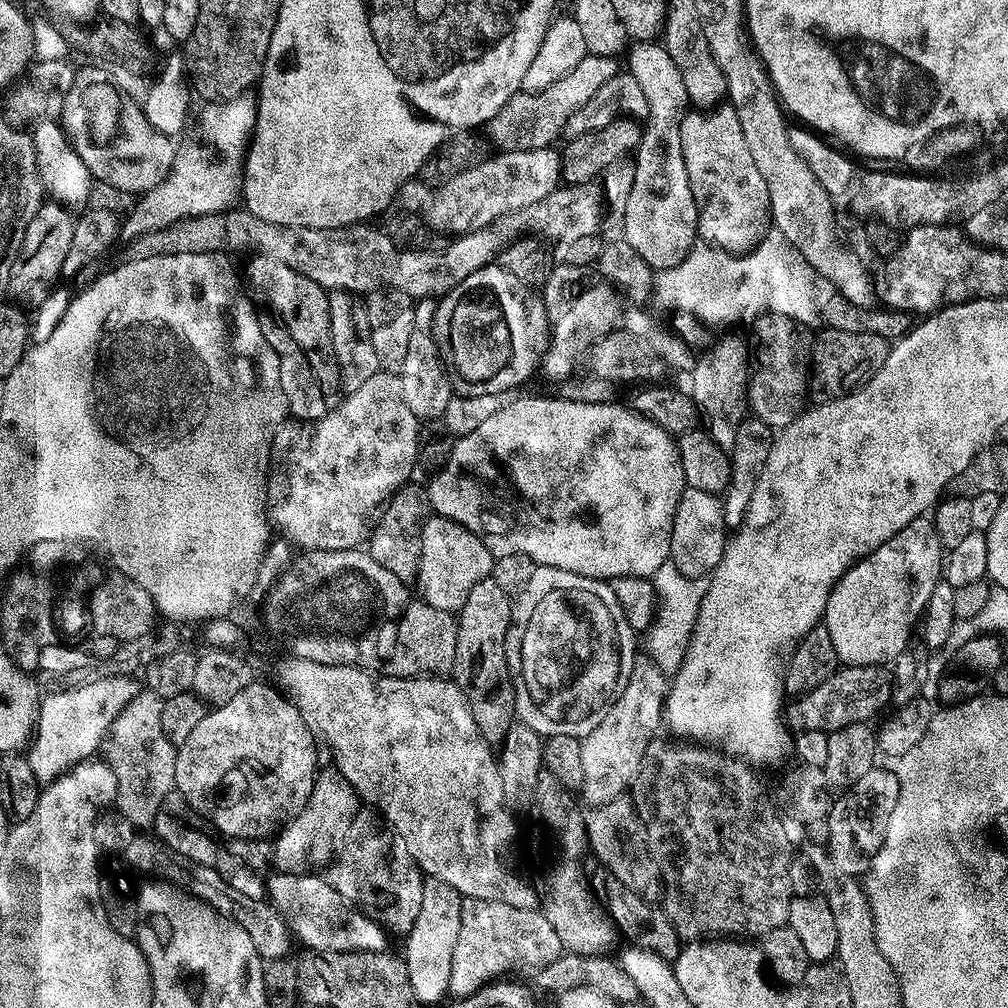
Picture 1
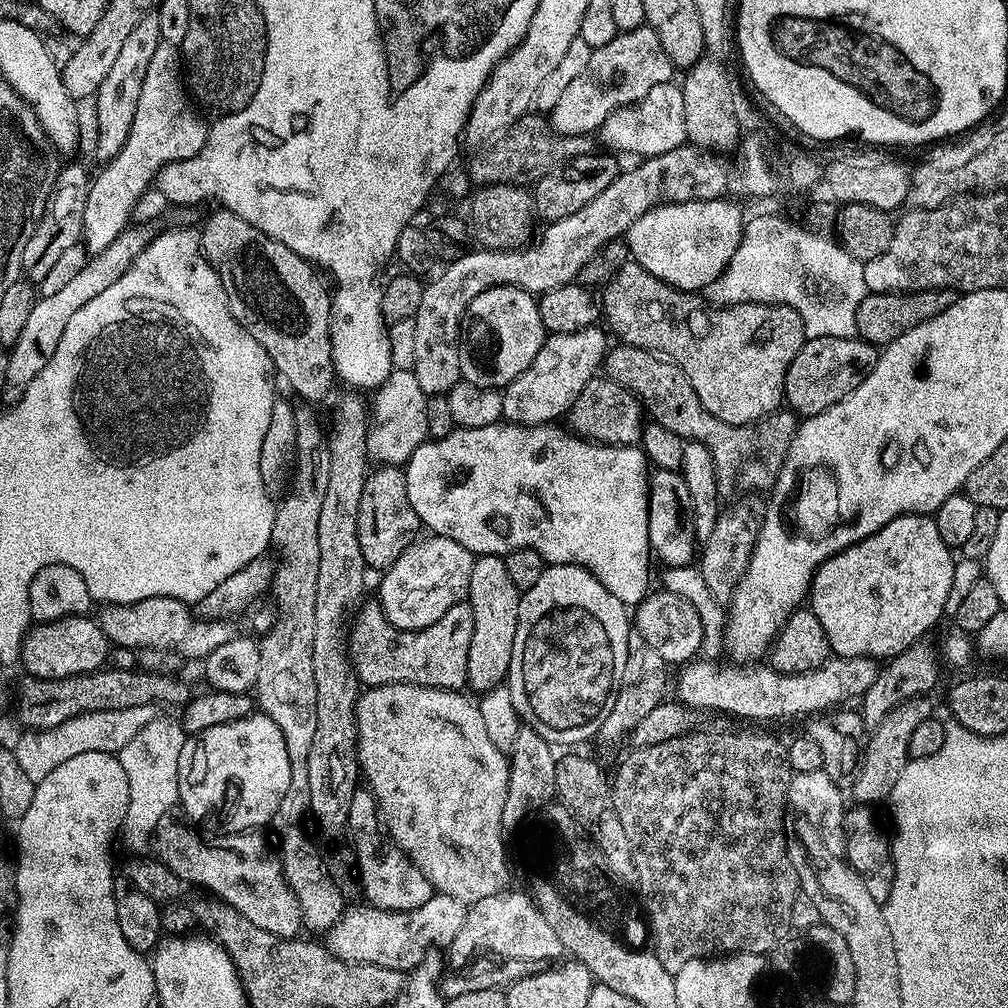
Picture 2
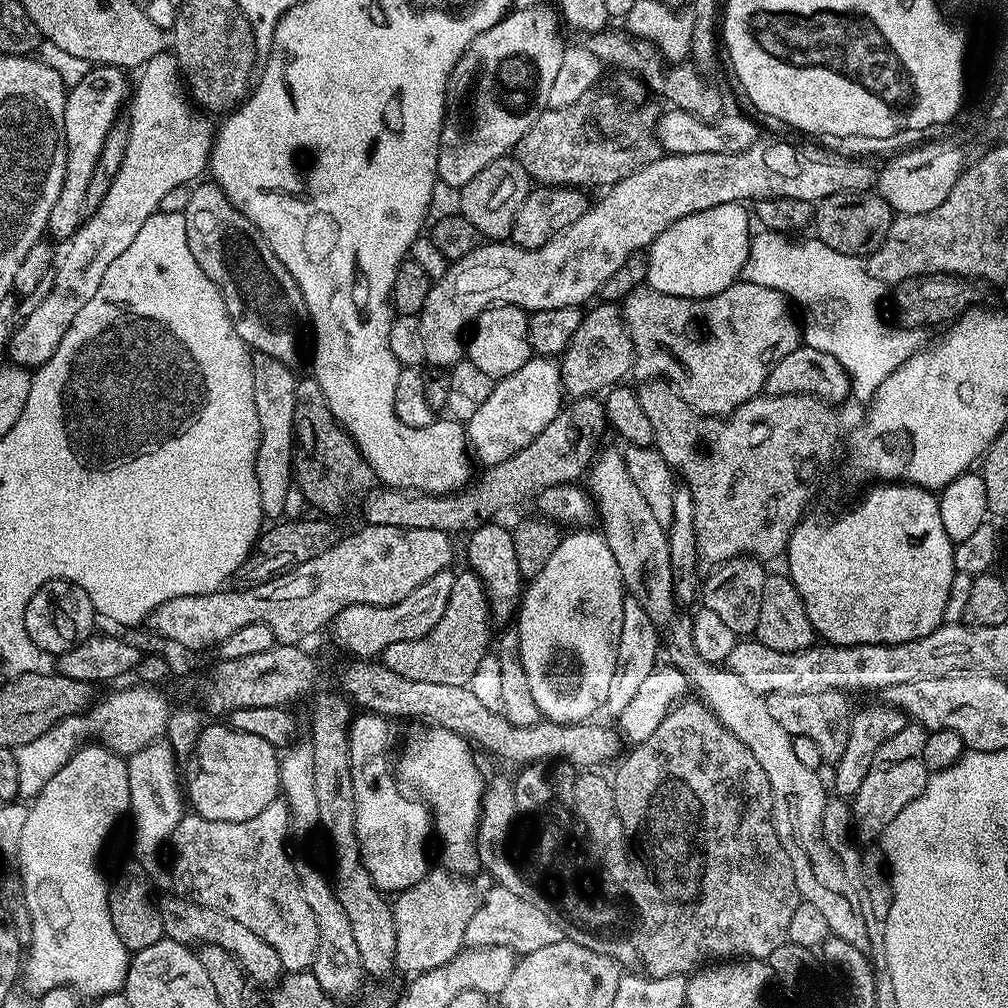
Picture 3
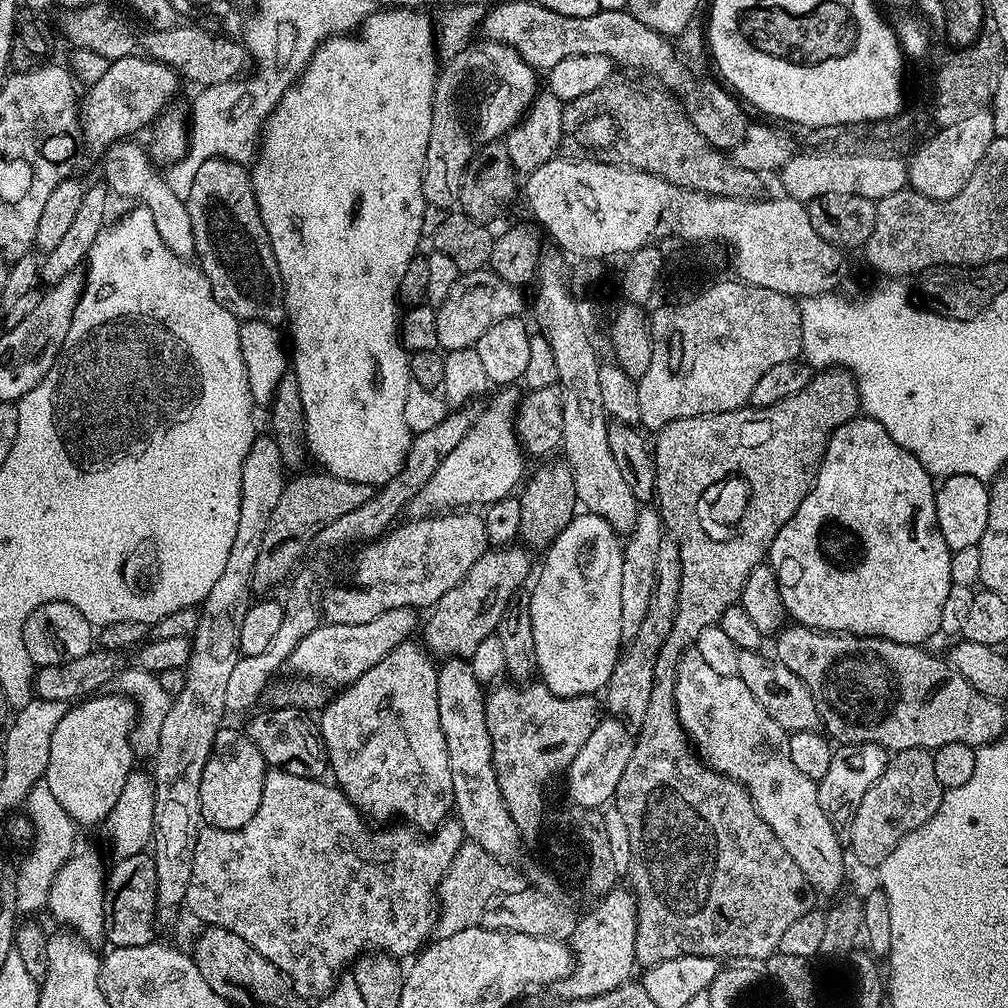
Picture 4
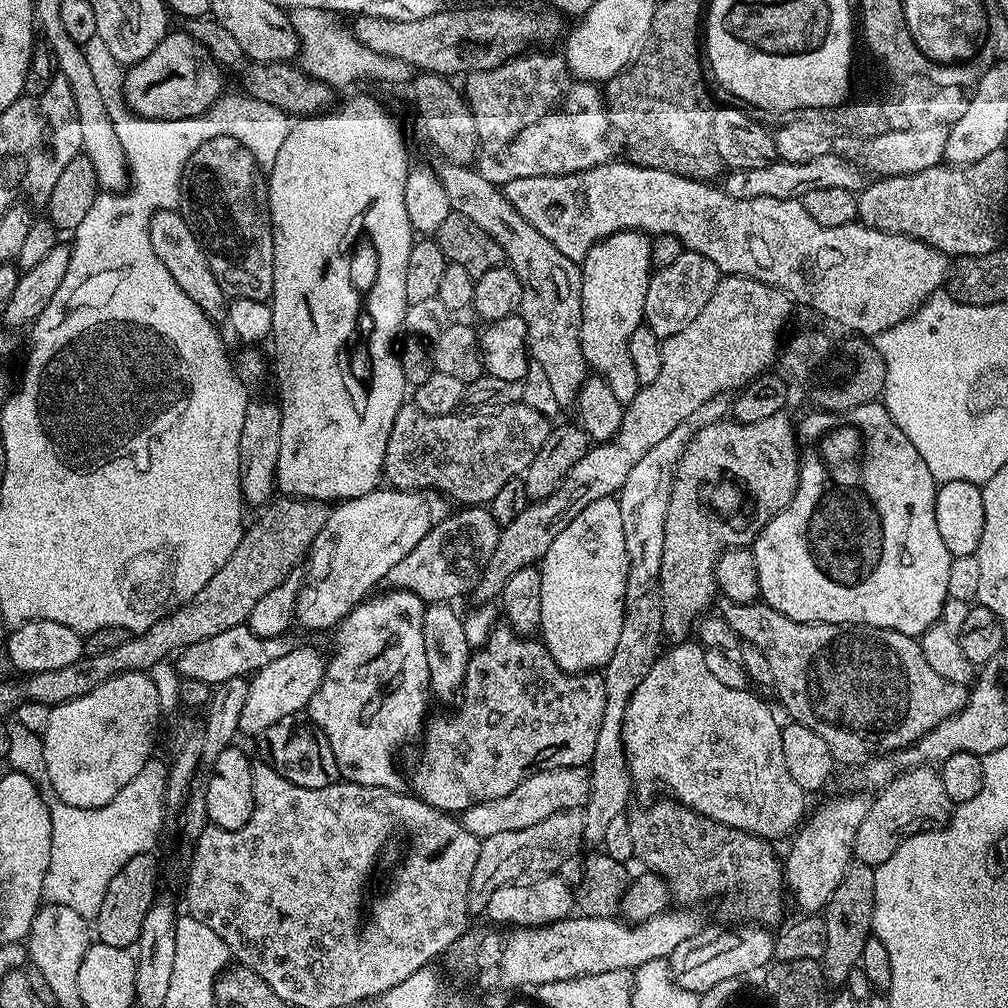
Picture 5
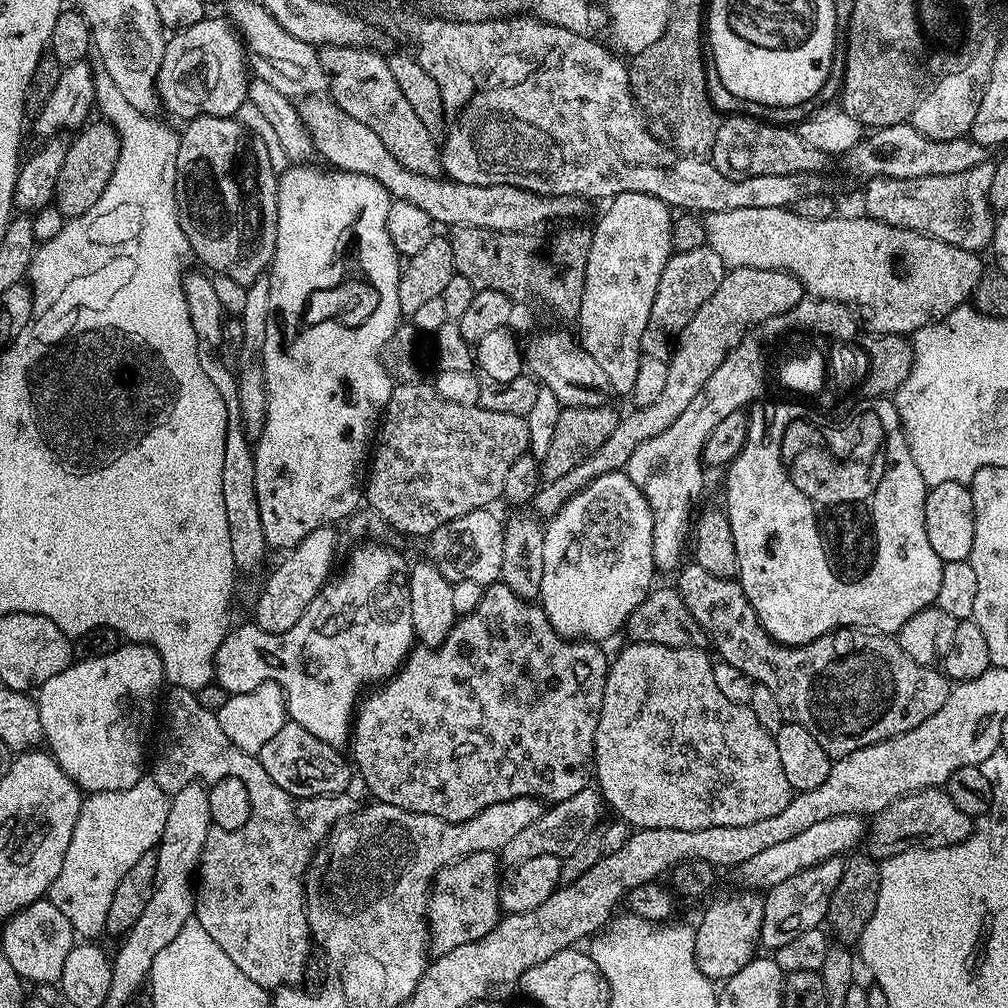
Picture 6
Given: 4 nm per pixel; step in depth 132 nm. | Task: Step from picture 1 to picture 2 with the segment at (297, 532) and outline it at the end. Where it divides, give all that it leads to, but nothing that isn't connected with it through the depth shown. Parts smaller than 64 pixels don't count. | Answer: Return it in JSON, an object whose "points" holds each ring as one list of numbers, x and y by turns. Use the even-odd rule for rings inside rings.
{"points":[[397,368,386,378,386,382,375,389,373,400,370,400,370,423,368,425,368,443,373,457,381,465,407,464,419,444,429,439,428,396,418,386,418,378,407,368]]}

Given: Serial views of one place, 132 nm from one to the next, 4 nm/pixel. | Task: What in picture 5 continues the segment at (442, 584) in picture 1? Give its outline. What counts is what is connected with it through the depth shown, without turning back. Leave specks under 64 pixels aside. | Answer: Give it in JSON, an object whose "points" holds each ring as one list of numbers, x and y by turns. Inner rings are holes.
{"points":[[293,647,282,658,274,658,266,666,262,666,248,680,246,703,242,706,240,732,243,735,259,737,274,722,282,722,282,718,296,716,308,707,310,698,318,690,324,680,326,667,325,657,320,657,312,648]]}

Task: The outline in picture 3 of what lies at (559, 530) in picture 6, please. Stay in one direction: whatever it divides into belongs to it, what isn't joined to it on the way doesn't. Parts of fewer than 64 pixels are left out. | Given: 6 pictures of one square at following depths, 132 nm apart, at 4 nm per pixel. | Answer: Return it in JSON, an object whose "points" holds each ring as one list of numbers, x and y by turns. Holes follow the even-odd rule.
{"points":[[572,530,558,542,550,562,523,589,518,609,520,657,526,678,530,681,530,694,538,705,541,717,556,724,583,724,607,701,610,678,618,654,618,638,622,634,622,606,626,589,618,562,599,531]]}

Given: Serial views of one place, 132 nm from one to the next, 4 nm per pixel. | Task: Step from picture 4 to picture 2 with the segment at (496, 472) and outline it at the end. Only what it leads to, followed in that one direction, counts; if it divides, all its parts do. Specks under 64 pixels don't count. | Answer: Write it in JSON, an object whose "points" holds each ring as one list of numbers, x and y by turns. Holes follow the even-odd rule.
{"points":[[598,327,558,332,545,339,531,366,503,389,503,419,507,423,550,424,559,421,571,409,578,394,582,394,582,386,586,386,586,382,590,382,601,371,610,347,609,333,603,327]]}

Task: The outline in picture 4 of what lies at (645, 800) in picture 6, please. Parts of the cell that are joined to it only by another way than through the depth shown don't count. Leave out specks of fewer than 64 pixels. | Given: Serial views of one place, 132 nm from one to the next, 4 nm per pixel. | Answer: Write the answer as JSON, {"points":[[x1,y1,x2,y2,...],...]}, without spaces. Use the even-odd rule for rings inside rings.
{"points":[[695,646,689,648,680,657,680,665,676,667,674,698,676,699,676,713,680,719,680,724,684,728,684,733,688,736,691,747,694,749,696,755,712,771,719,772,721,776,726,776,730,780,737,780,738,783,744,786,754,802,758,815,764,819,766,826,770,826,770,830,774,830,778,842,782,842,782,846,786,846,786,854,790,854,790,858,794,858,794,862,798,862,798,870,802,870,802,874,808,879,809,885,817,893,824,894,824,819,827,816,822,812,822,806,818,806,817,781,806,778,806,774,802,774,802,770,798,770,798,766,794,766,794,762,790,759,790,746,788,745,789,733,785,732,782,726,778,726,778,722,774,722,774,718,770,718,770,714,766,714,766,710,762,710,762,706,758,706,758,698,754,698,754,694,750,694,750,690,746,687,746,682,742,682,737,675,714,674,714,669,710,667,710,662,706,662,706,658,702,658,702,654]]}

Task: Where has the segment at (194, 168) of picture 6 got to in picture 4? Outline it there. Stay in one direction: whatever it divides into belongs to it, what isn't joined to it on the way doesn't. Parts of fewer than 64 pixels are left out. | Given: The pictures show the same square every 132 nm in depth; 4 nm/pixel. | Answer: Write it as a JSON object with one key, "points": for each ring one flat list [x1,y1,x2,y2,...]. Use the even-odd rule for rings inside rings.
{"points":[[223,158,204,162,195,175,194,186,191,187,187,201,190,223,193,226,194,256,195,259,200,259,198,267,210,282,214,298,218,298,220,305,230,310,230,314,234,314,237,320,257,320,280,326,285,323,288,315,288,307,284,305,284,283,278,270,278,262,274,258,274,250,268,241,266,226,262,226,255,198,252,178,245,165],[232,196,245,196,248,204,232,204]]}

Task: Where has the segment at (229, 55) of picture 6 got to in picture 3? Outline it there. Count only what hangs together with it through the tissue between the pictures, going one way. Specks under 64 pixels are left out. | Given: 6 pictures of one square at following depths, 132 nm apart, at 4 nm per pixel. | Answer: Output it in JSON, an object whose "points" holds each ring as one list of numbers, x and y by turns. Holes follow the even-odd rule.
{"points":[[101,64,89,67,86,78,68,89,64,100,64,133,68,149,66,150,66,178,54,210,50,210,47,235,53,241,67,241,82,225,86,213,86,189,90,187,90,178,94,175,94,165,98,163,98,154,102,154,102,142,106,134,115,126,122,109,130,100,130,82,125,69,115,64]]}

